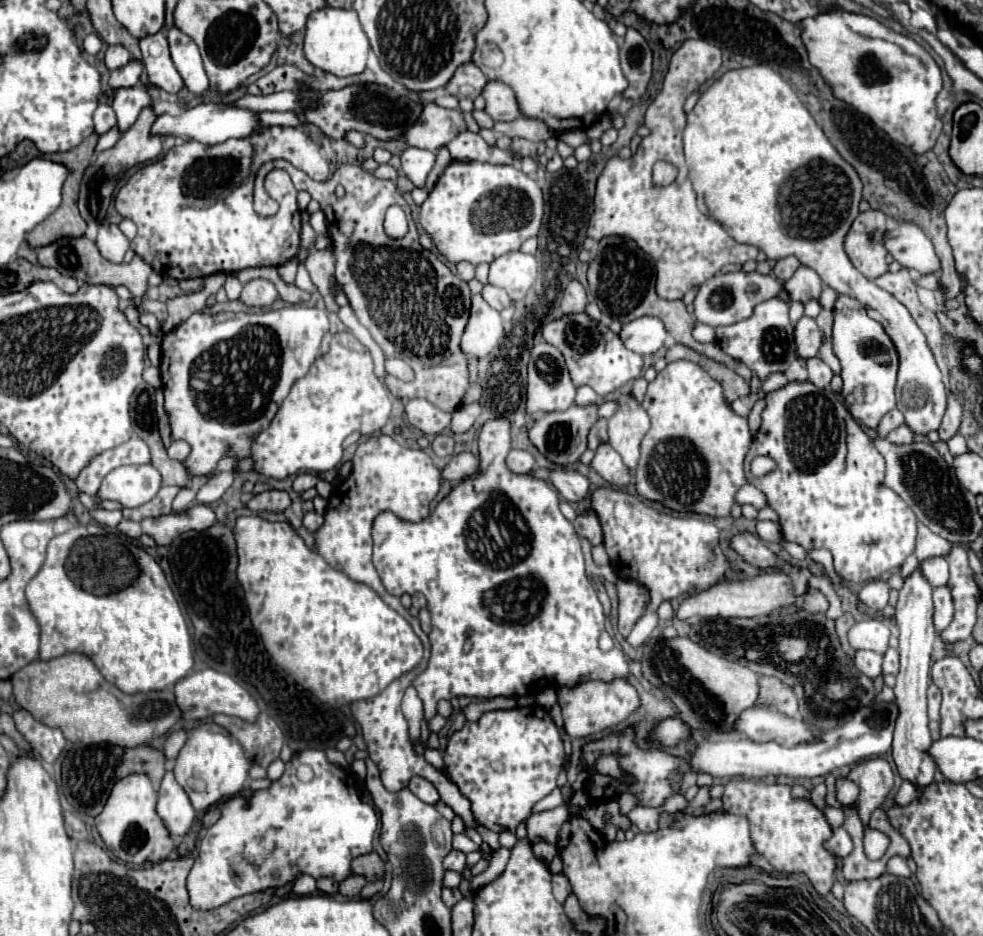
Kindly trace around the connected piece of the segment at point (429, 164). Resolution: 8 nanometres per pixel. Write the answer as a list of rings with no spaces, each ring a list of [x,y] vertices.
[[[408,147],[402,153],[402,169],[410,177],[410,181],[420,189],[426,187],[424,183],[426,183],[428,173],[432,171],[434,163],[436,163],[436,153],[432,153],[432,151],[424,151],[424,149],[418,149],[418,147]]]

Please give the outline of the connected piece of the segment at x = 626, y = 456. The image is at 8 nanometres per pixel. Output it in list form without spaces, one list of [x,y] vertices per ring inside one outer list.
[[[620,395],[616,403],[618,409],[608,419],[608,443],[622,455],[624,463],[634,473],[640,459],[640,441],[650,429],[650,419],[632,395]]]

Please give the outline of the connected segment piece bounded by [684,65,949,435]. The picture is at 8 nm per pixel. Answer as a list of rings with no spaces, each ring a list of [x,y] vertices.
[[[752,65],[724,73],[702,93],[694,109],[688,113],[684,153],[692,183],[704,185],[702,197],[710,217],[720,221],[734,241],[758,247],[768,259],[780,259],[788,255],[798,257],[798,261],[814,269],[828,287],[840,295],[856,297],[866,307],[868,315],[880,321],[898,351],[900,369],[896,395],[898,409],[904,413],[906,425],[918,435],[936,431],[944,417],[949,394],[943,375],[926,345],[924,333],[912,321],[908,309],[904,309],[904,305],[900,305],[900,301],[896,301],[896,297],[892,297],[888,291],[866,279],[848,259],[844,251],[844,237],[850,231],[852,221],[858,217],[862,181],[852,165],[848,165],[848,161],[836,153],[794,89],[768,65]]]

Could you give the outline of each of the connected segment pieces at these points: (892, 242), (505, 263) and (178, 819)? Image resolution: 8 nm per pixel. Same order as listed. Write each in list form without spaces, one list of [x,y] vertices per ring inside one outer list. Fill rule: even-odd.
[[[900,221],[896,231],[886,233],[884,243],[888,253],[902,267],[920,271],[922,275],[940,271],[940,259],[934,253],[934,245],[918,225],[910,221]]]
[[[512,251],[490,263],[488,283],[502,287],[514,301],[520,301],[526,297],[536,277],[538,277],[536,257]]]
[[[168,771],[162,779],[162,785],[160,785],[160,791],[158,791],[156,813],[164,821],[164,827],[168,829],[168,833],[172,837],[186,835],[188,829],[192,827],[194,817],[196,817],[188,795],[176,783],[172,771]]]

